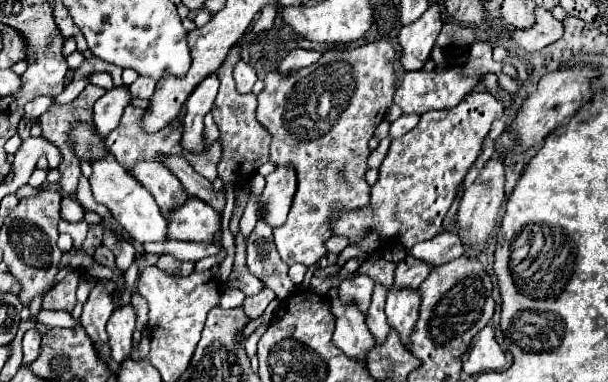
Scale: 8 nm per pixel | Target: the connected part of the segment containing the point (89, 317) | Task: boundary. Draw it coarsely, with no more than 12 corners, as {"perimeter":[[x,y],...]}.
{"perimeter":[[97,283],[87,303],[72,316],[91,337],[103,363],[111,357],[105,323],[113,313],[111,295]]}

